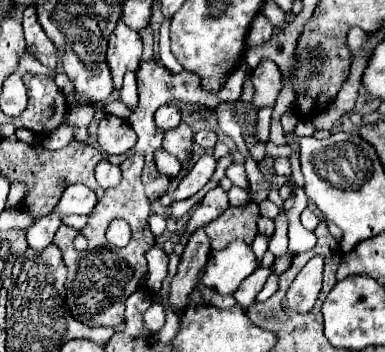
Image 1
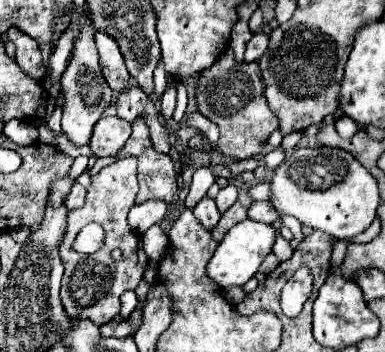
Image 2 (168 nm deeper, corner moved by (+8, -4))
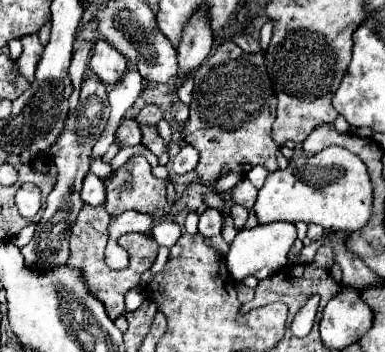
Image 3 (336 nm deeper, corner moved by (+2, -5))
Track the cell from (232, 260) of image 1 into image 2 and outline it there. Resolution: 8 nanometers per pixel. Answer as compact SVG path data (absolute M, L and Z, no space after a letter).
M246 218L244 222L236 224L226 236L224 240L218 244L212 260L208 262L208 278L214 280L220 288L230 288L230 286L244 286L258 270L258 266L262 264L264 256L272 250L276 238L276 230L270 224L262 224L256 222L252 218Z

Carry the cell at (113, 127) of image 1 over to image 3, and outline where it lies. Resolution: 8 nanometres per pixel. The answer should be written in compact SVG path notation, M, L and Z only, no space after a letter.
M126 117L116 131L116 141L120 141L122 147L128 147L128 145L138 145L140 139L142 135L140 135L138 123L132 117Z

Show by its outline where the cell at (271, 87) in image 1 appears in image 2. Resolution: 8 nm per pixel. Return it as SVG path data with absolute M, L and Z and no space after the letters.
M230 48L216 60L216 64L212 64L212 68L200 72L196 94L198 110L220 128L220 140L216 148L220 148L226 158L242 160L260 154L260 146L278 128L278 120L266 102L264 88L266 84L262 80L260 66L256 62L238 64Z

